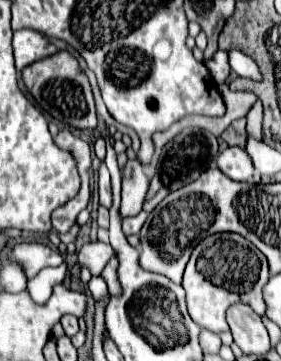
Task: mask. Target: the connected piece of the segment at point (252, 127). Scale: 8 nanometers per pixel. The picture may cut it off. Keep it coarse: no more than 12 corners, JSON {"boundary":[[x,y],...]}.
{"boundary":[[257,101],[247,113],[247,133],[255,139],[263,139],[261,121],[263,107]]}

